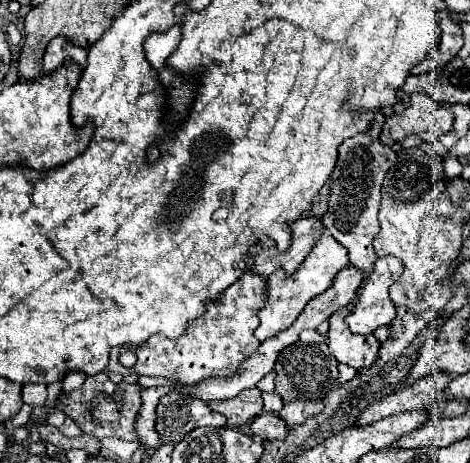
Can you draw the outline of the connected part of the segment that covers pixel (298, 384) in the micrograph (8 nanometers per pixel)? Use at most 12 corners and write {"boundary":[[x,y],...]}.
{"boundary":[[325,342],[287,346],[275,392],[323,400],[337,384]]}

